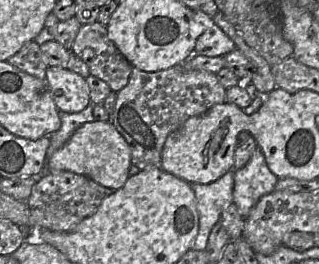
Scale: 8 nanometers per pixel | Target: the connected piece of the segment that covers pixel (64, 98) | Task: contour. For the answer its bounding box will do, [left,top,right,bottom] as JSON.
[44,67,91,113]

